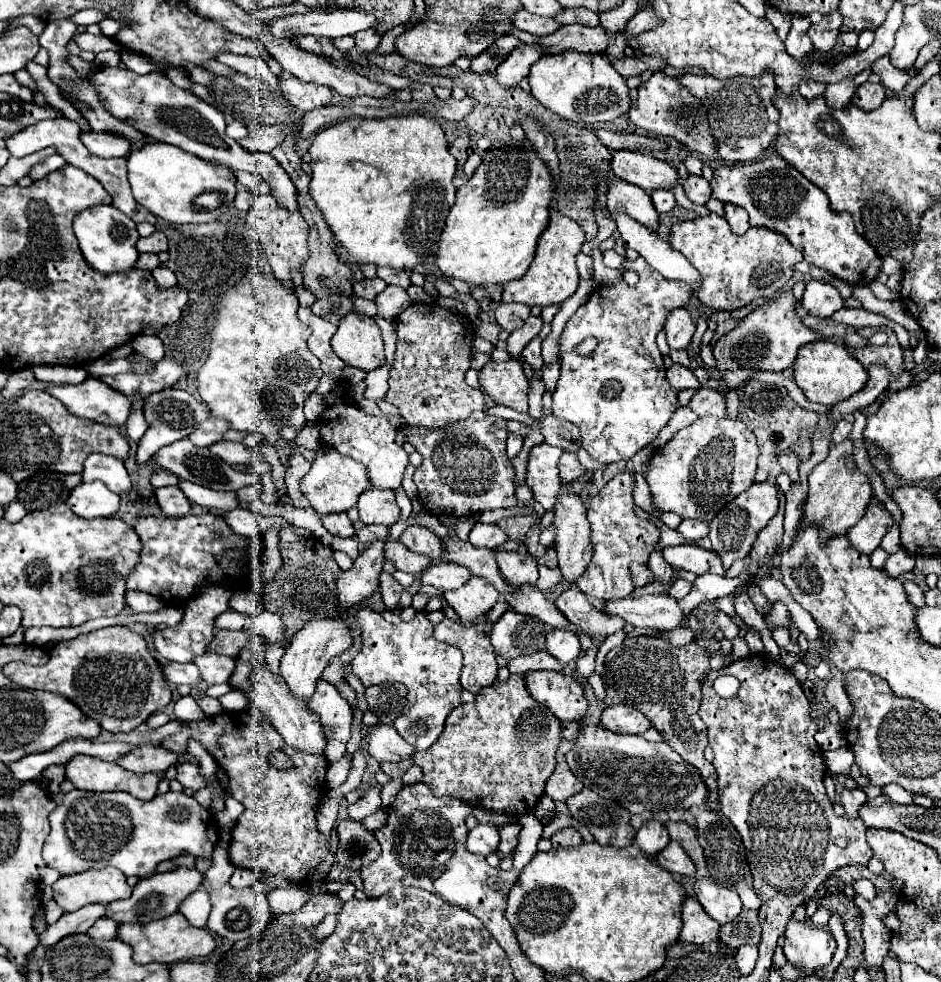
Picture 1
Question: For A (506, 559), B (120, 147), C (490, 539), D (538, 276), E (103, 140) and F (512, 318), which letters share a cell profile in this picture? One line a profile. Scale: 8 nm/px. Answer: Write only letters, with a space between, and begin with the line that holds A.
A
B E
C
D
F

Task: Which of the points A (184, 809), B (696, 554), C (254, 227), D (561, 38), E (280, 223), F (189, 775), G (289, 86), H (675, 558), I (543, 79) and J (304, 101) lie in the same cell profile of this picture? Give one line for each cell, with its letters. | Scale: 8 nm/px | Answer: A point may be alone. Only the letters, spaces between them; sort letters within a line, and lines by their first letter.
A
B H
C E
D
F
G J
I

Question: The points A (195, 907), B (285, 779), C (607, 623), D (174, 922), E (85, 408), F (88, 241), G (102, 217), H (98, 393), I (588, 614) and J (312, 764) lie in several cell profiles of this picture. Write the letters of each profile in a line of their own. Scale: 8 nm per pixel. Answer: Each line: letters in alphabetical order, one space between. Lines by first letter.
A
B J
C I
D
E H
F G

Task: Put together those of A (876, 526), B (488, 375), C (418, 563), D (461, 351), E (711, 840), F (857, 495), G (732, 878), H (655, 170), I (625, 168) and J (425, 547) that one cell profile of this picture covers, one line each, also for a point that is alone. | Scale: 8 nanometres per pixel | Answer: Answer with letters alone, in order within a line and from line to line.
A
B
C
D
E G
F
H I
J

